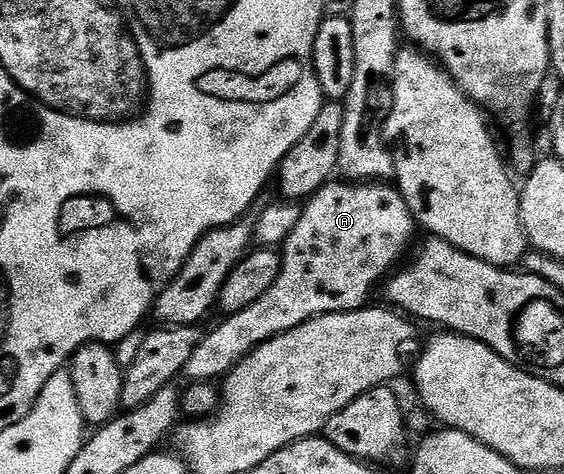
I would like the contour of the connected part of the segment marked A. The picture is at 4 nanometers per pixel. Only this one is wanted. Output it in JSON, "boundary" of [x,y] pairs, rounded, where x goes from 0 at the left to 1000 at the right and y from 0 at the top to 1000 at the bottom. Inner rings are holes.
{"boundary":[[[676,382],[598,384],[574,386],[553,416],[539,422],[530,466],[502,517],[498,565],[488,601],[480,601],[480,610],[473,610],[473,618],[466,618],[452,643],[438,643],[438,652],[394,671],[394,681],[372,707],[369,700],[358,713],[346,745],[339,745],[339,762],[332,762],[328,772],[326,789],[337,791],[337,802],[390,802],[431,751],[505,698],[523,694],[567,665],[640,654],[660,633],[654,629],[661,612],[667,605],[670,612],[684,582],[720,544],[718,527],[732,504],[736,464],[702,392]]]}

